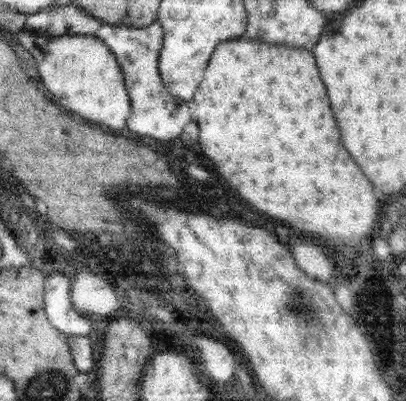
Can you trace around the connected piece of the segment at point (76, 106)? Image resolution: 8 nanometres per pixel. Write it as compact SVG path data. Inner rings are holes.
M22 30L22 32L18 32L18 42L24 46L24 50L30 50L34 54L34 58L38 62L40 80L50 90L56 104L80 114L86 120L94 120L94 122L100 122L104 126L110 126L112 130L126 126L126 118L132 113L132 108L130 108L130 98L123 80L122 70L112 51L99 38L92 35L74 34L45 39Z

